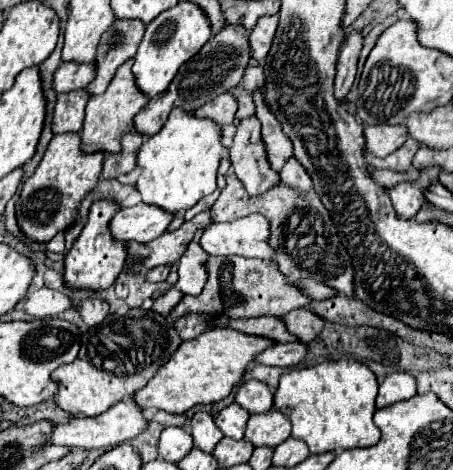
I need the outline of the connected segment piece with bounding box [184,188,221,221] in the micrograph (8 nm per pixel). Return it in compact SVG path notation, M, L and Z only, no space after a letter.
M217 188L212 194L205 196L195 206L188 209L184 215L185 221L191 220L200 212L210 209L217 200L217 198L219 197L220 193L221 189Z

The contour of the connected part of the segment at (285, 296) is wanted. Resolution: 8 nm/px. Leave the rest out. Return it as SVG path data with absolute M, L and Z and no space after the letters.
M216 256L216 260L208 260L208 282L200 296L184 296L184 300L170 312L172 320L178 320L184 314L200 312L220 316L226 314L230 318L252 318L252 316L282 316L294 308L302 308L310 304L310 298L302 294L296 286L286 282L284 274L270 260L258 258L242 258L242 256Z

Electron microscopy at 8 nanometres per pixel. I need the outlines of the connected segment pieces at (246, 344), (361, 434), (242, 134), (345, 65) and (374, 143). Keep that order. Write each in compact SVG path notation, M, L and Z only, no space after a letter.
M212 328L200 336L182 342L180 348L170 356L166 364L156 372L156 376L132 396L132 400L142 408L158 408L168 414L184 414L198 404L214 404L230 394L230 390L242 380L246 366L266 350L272 340L248 336L232 328Z
M340 358L340 360L326 360L322 364L314 364L308 368L294 368L280 376L278 390L274 394L274 406L292 422L292 436L300 438L308 444L310 454L324 454L324 452L342 452L348 448L358 446L374 446L380 440L380 430L374 426L372 416L376 412L376 396L378 396L378 380L374 372L354 360L354 358Z
M256 116L240 120L228 152L232 168L246 186L248 194L266 192L280 182L278 174L270 168L266 160L264 142L260 138L260 122Z
M352 32L346 38L346 46L342 48L342 52L338 56L338 68L336 68L336 80L334 80L334 86L336 86L334 96L338 102L348 100L346 96L348 96L354 76L356 76L356 62L358 62L360 50L362 50L362 36L360 36L360 32Z
M388 124L368 126L364 128L364 138L368 152L372 152L378 158L386 158L406 142L408 130L406 126L388 126Z

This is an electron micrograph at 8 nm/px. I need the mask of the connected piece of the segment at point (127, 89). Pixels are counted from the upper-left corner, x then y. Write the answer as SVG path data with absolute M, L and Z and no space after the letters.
M128 60L126 64L122 64L112 82L108 84L106 92L100 96L92 96L86 104L86 118L84 118L84 128L82 128L82 150L86 154L94 154L94 152L102 152L102 154L116 154L120 152L120 140L124 134L128 134L132 130L132 120L134 116L146 106L148 98L136 88L134 82L134 74L132 74L132 62Z

